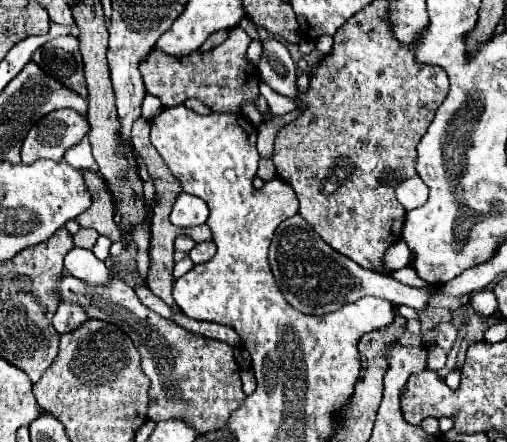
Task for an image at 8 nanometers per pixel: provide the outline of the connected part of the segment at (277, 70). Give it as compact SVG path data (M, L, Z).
M276 40L264 42L264 54L262 54L258 70L274 92L288 98L296 96L294 62L282 42L276 42Z

